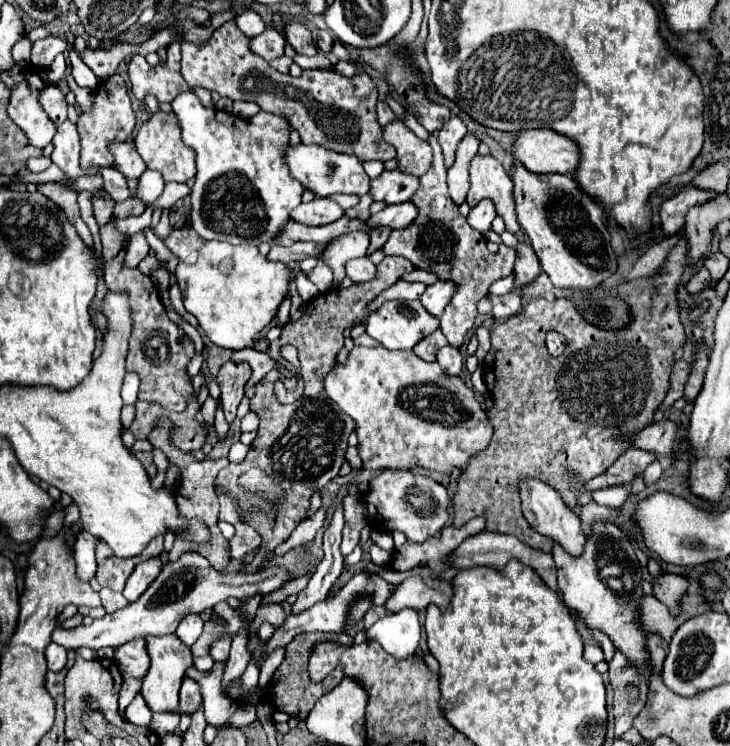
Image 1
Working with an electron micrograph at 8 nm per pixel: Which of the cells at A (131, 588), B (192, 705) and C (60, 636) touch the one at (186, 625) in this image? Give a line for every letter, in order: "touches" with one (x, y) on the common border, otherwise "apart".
A: apart
B: apart
C: touches (183, 618)

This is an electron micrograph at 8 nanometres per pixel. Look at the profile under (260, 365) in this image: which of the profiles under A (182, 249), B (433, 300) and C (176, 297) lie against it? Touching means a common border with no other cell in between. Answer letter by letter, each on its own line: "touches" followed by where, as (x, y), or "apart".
A: touches (242, 348)
B: apart
C: apart

